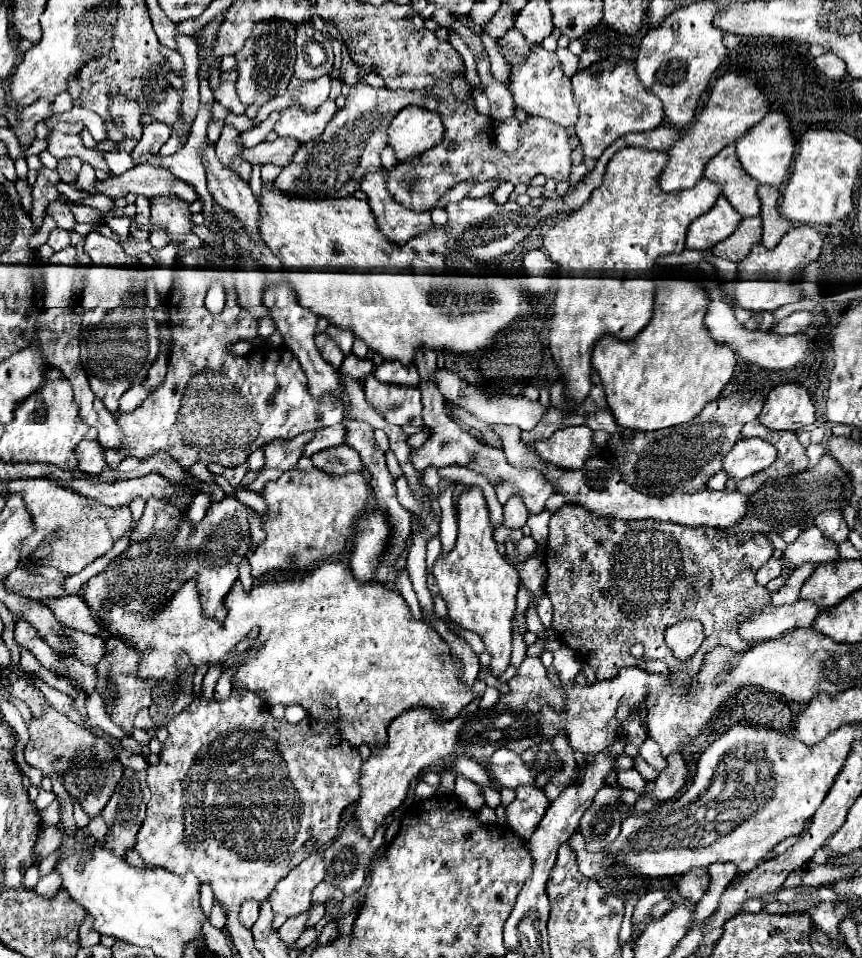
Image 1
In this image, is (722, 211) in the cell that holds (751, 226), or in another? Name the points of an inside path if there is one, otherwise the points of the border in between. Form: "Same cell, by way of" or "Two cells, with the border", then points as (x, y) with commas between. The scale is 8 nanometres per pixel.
Two cells, with the border (711, 251), (711, 248), (714, 248), (719, 242), (722, 242), (735, 232), (742, 218)

